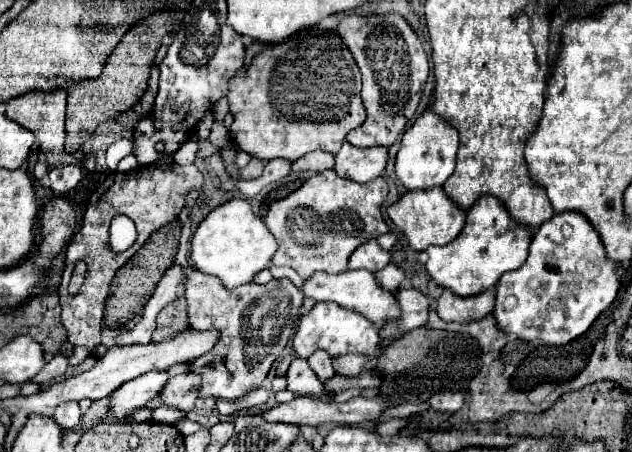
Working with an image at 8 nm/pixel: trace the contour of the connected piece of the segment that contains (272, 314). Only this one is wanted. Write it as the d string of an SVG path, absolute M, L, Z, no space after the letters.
M183 237L177 253L177 263L187 267L187 311L191 329L219 329L221 339L213 351L191 361L191 373L201 375L201 397L239 399L249 391L261 387L273 361L283 353L291 331L299 319L303 293L289 279L271 279L267 285L245 283L227 291L213 275L199 273L187 263L189 239Z

